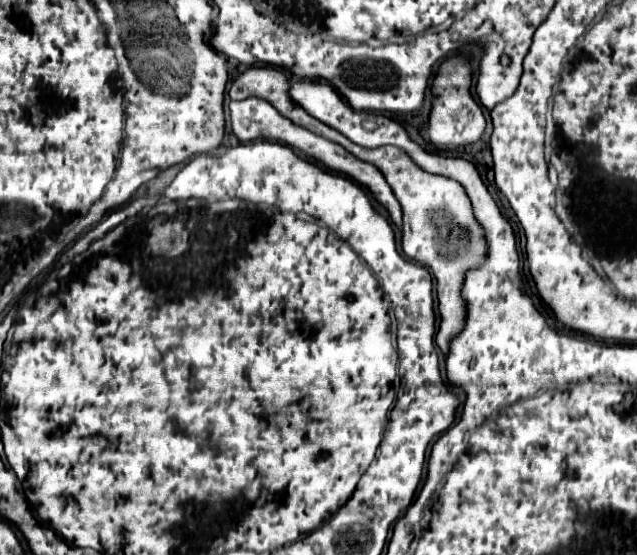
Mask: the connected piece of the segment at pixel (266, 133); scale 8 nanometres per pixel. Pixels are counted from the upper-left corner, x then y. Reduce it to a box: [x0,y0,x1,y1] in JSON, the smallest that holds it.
[229,96,401,228]

